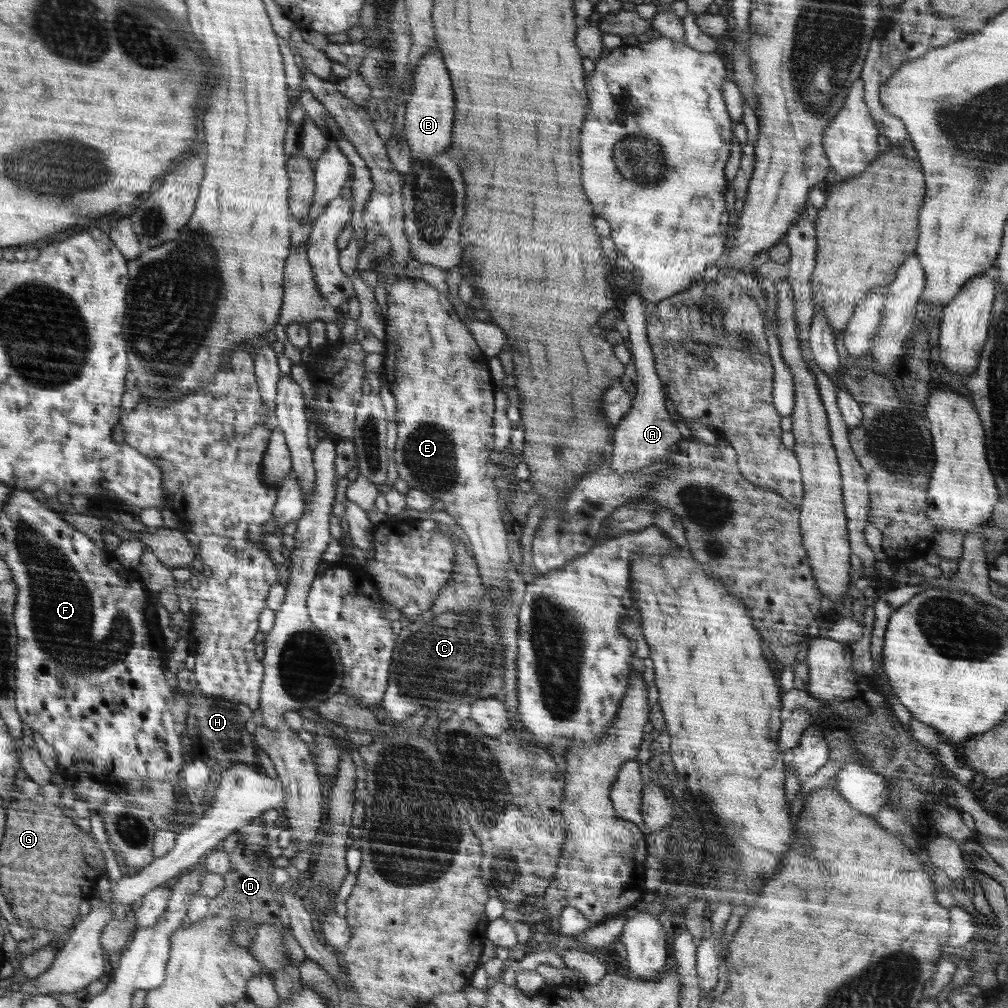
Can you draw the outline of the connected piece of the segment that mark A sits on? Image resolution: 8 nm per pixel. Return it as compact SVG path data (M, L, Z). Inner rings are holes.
M637 290L622 299L619 315L629 328L629 340L632 346L631 359L637 371L637 393L629 411L619 420L613 429L613 455L610 472L617 475L632 475L641 468L654 464L658 459L665 460L675 444L683 440L670 414L666 410L663 384L659 379L655 358L647 337L647 318L645 308L648 302Z

